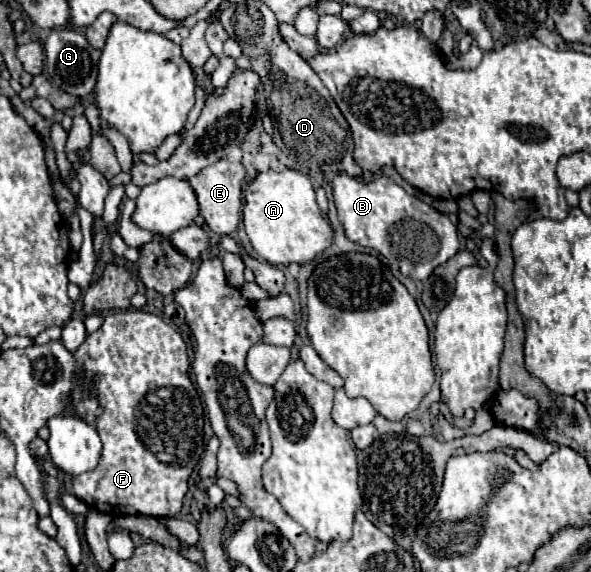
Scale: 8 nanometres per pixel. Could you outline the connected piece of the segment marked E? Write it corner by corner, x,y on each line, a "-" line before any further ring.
218,160
216,164
206,166
194,178
190,178
190,186
194,186
194,194
198,198
200,214
206,220
206,226
214,234
232,234
240,222
240,208
242,208
242,180
246,176
242,162
224,162

